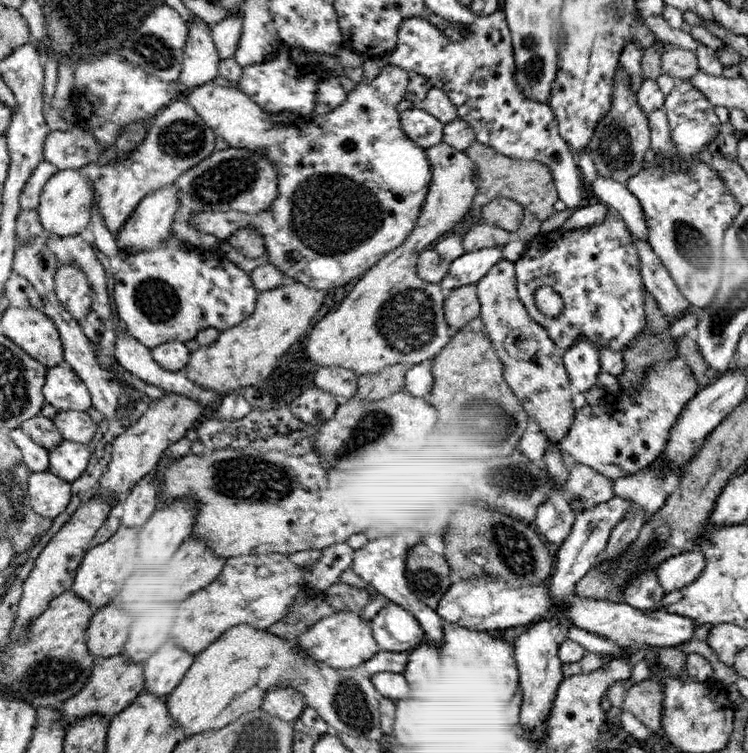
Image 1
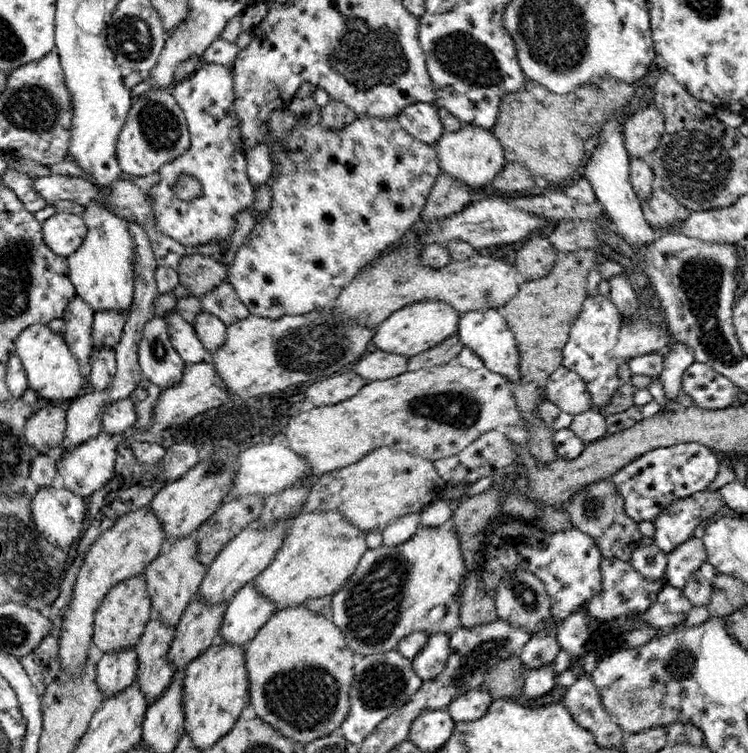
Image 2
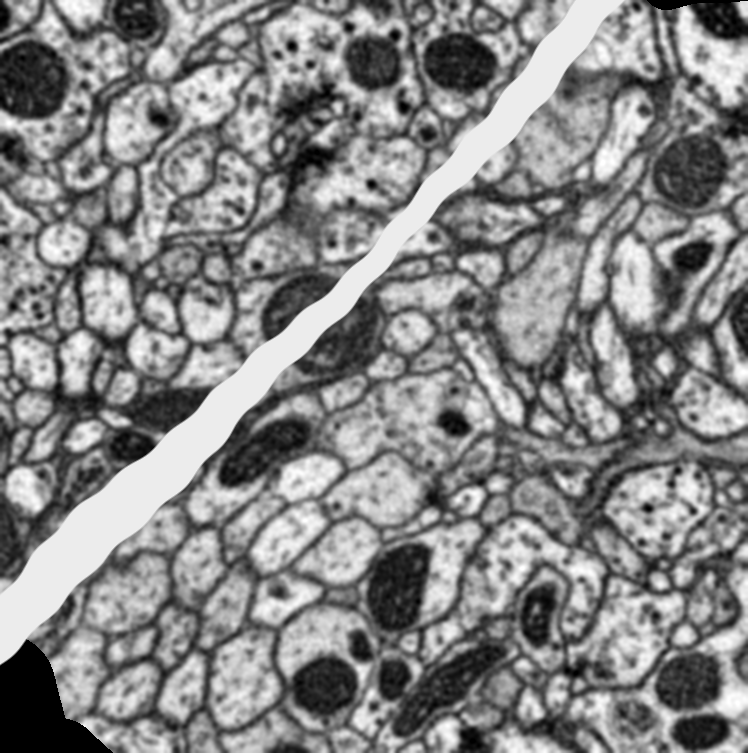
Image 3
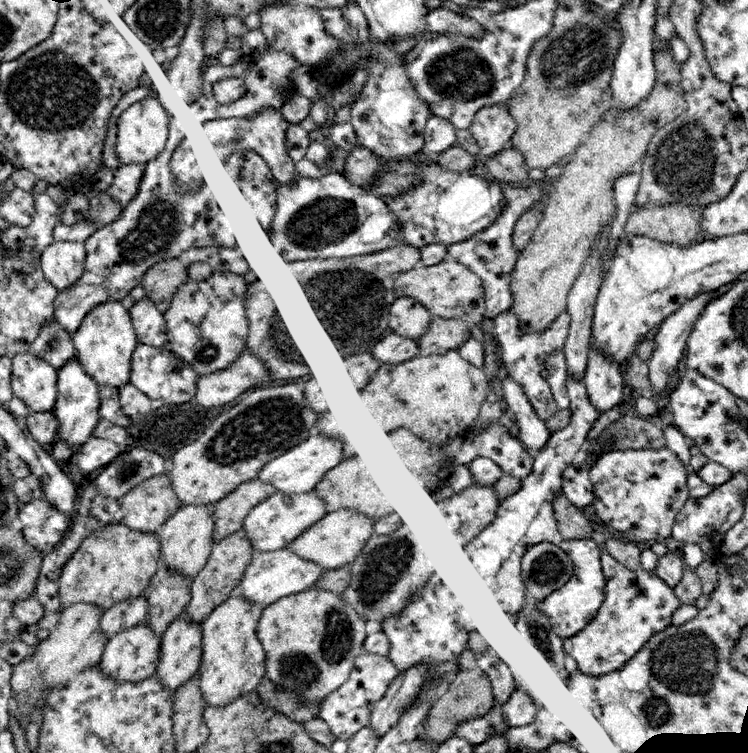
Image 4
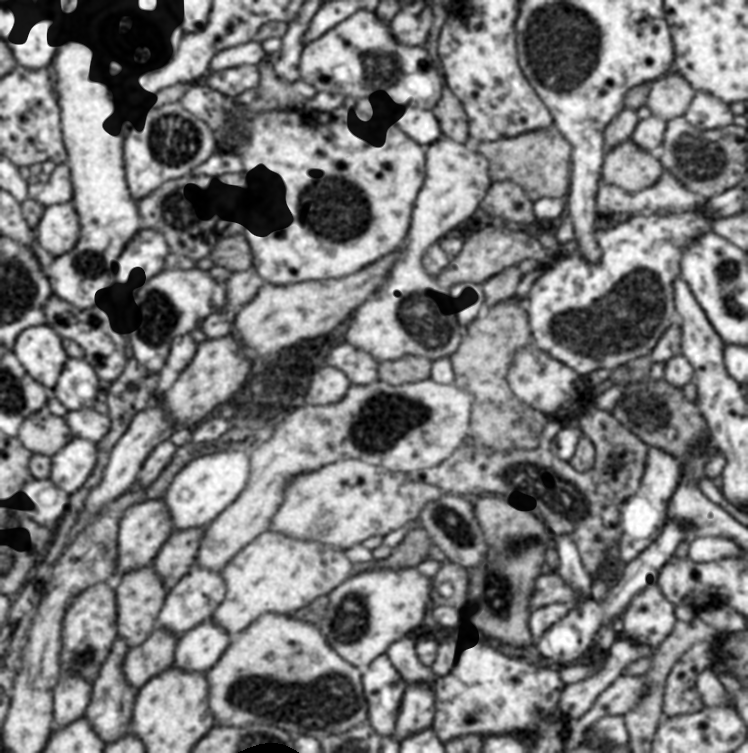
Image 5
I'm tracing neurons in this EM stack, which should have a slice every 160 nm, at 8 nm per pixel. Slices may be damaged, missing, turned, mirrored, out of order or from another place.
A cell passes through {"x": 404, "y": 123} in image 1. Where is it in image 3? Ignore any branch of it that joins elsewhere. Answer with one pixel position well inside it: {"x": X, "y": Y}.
{"x": 427, "y": 127}

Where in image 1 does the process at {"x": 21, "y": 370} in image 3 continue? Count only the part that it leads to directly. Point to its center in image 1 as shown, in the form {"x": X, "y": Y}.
{"x": 30, "y": 329}

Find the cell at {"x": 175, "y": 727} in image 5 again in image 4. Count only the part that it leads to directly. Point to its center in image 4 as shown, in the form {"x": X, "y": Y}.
{"x": 234, "y": 663}

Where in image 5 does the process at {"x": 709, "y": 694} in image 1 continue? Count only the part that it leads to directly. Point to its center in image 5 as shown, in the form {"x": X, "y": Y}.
{"x": 684, "y": 744}

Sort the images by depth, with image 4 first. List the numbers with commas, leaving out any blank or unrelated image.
4, 3, 2, 5, 1

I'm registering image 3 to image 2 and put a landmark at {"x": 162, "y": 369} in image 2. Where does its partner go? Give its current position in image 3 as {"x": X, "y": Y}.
{"x": 151, "y": 356}

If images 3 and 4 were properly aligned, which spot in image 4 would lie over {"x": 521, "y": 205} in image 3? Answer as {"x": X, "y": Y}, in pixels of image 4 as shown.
{"x": 517, "y": 194}

